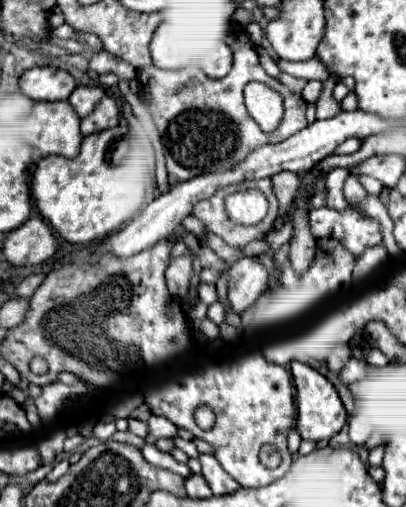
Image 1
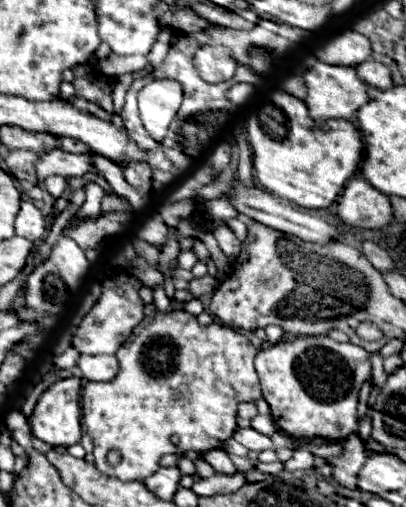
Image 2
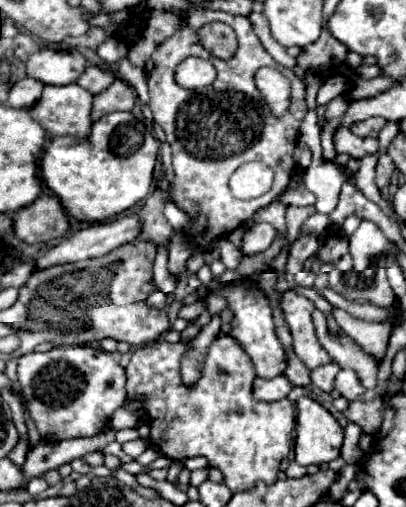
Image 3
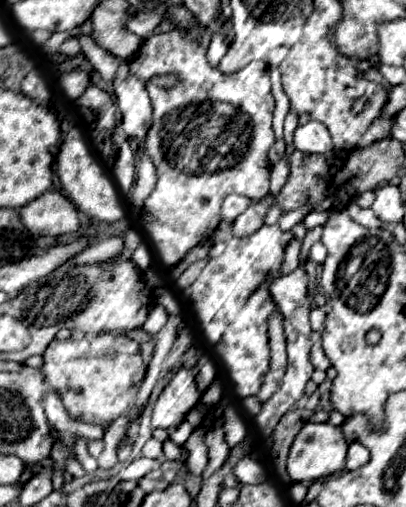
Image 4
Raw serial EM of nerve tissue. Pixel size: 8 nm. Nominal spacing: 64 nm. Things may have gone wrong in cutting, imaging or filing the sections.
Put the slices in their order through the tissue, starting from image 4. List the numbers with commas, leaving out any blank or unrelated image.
4, 3, 2, 1

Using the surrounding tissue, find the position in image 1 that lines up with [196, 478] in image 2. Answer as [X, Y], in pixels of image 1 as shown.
[183, 455]

